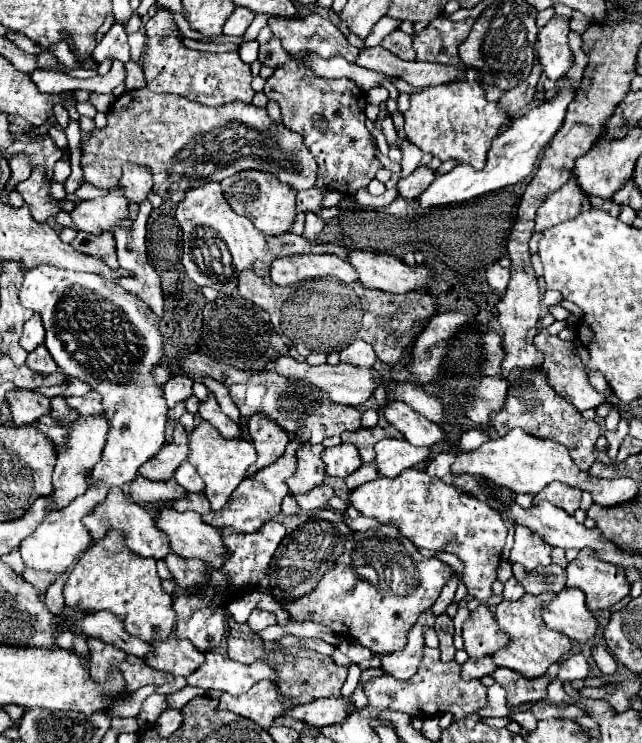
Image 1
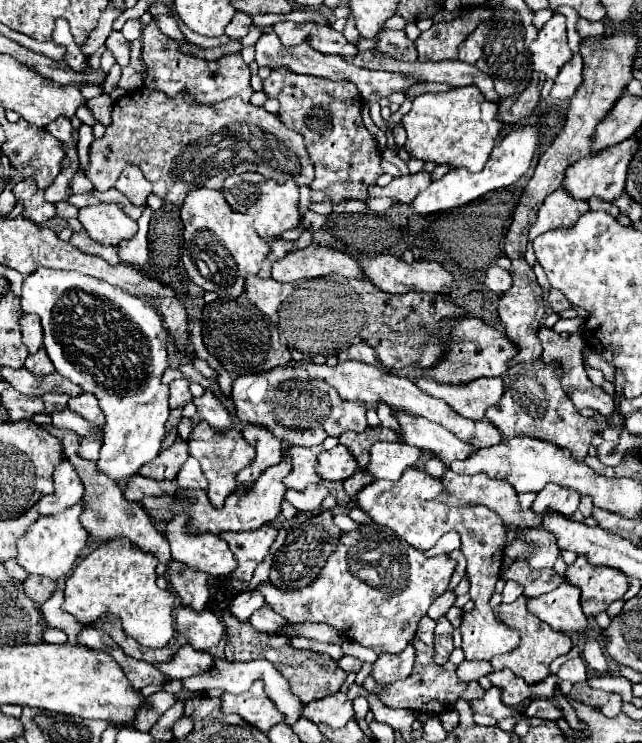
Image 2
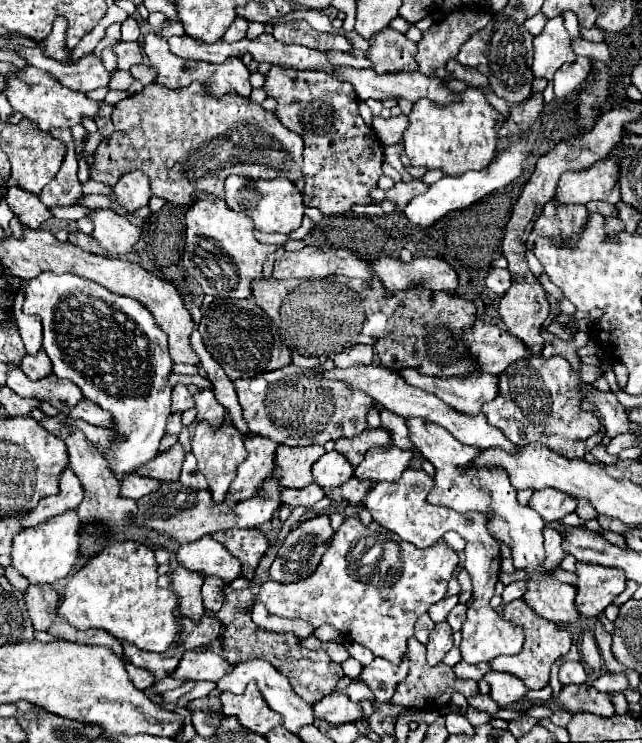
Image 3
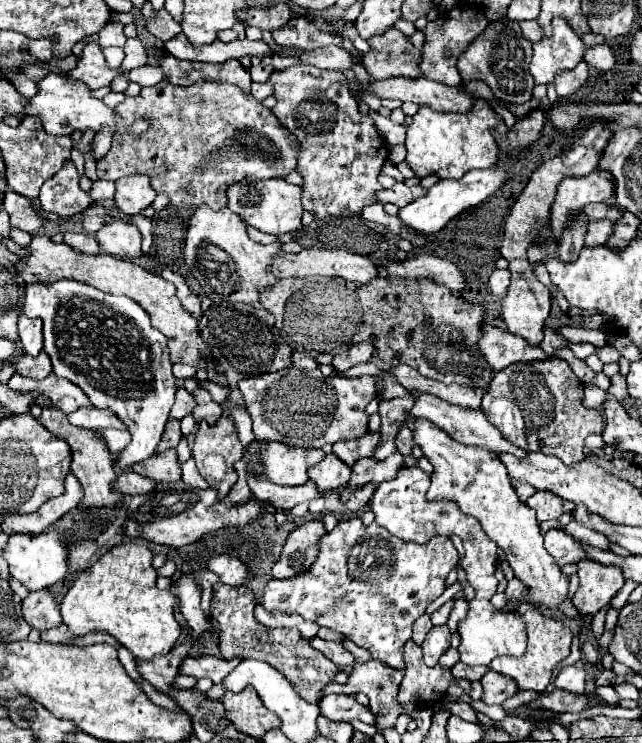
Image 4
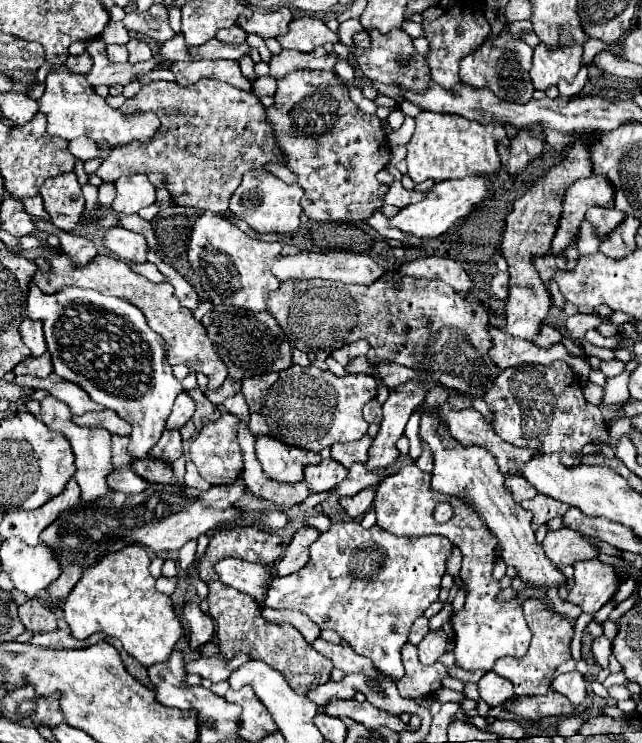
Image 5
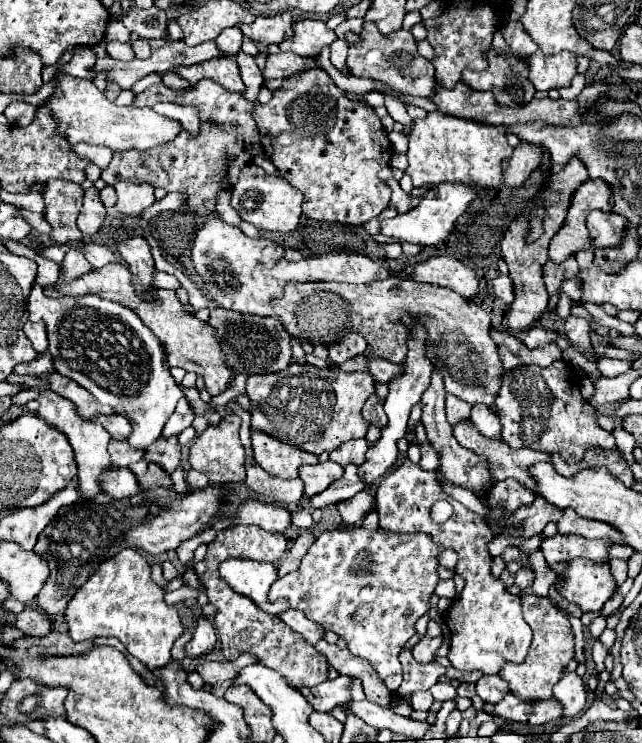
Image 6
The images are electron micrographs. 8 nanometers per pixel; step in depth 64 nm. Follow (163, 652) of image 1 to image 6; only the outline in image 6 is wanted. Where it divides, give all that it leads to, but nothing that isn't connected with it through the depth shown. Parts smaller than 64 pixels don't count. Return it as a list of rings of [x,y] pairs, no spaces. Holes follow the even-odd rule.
[[[240,654],[236,660],[232,662],[204,662],[196,668],[196,672],[204,678],[206,684],[216,684],[216,682],[224,682],[224,680],[232,680],[240,668],[258,662],[252,654]]]

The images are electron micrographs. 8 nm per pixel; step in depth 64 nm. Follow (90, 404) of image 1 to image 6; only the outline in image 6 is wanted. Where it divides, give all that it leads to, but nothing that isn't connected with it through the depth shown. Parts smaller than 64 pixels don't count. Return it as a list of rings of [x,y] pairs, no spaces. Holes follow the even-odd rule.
[[[98,414],[98,416],[92,416],[90,420],[98,420],[110,432],[110,436],[116,438],[116,440],[126,440],[132,432],[130,422],[120,414],[106,414],[106,416]]]

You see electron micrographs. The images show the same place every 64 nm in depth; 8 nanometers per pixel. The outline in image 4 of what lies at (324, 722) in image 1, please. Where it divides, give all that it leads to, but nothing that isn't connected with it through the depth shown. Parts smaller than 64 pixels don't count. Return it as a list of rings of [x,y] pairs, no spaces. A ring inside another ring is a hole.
[[[342,694],[324,696],[320,700],[318,708],[320,708],[322,716],[326,716],[328,720],[334,720],[334,722],[362,720],[364,724],[374,724],[374,716],[372,716],[370,708],[364,708],[352,696],[342,696]]]

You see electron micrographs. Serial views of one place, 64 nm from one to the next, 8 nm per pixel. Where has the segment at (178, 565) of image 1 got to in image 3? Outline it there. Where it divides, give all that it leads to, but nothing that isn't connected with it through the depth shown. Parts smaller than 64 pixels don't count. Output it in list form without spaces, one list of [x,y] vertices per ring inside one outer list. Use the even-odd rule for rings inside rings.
[[[176,566],[168,576],[172,580],[172,590],[178,596],[180,612],[192,620],[200,620],[200,616],[204,614],[204,606],[202,606],[204,576],[184,566]]]

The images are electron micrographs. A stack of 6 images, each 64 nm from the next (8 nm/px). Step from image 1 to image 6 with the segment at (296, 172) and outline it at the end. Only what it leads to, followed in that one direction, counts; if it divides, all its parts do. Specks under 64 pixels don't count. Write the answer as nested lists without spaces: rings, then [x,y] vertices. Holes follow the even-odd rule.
[[[200,80],[196,86],[186,92],[174,92],[166,84],[158,82],[144,92],[136,94],[132,106],[152,108],[158,102],[172,102],[198,108],[200,114],[200,132],[192,136],[188,130],[182,132],[170,144],[158,144],[146,152],[130,150],[118,152],[112,156],[112,162],[102,170],[102,180],[106,184],[116,184],[118,180],[144,180],[154,188],[164,188],[166,192],[182,192],[188,196],[186,206],[216,210],[216,198],[222,190],[232,190],[238,182],[238,176],[244,166],[252,164],[256,156],[266,156],[260,146],[258,128],[254,124],[254,104],[244,98],[244,94],[228,92],[212,80]]]

